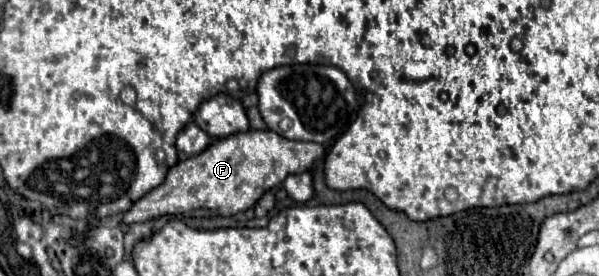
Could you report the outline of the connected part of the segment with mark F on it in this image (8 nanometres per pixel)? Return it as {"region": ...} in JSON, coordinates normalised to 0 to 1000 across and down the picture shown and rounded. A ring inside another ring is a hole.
{"region":[[[412,471],[412,478],[396,478],[379,500],[359,500],[352,522],[332,551],[329,565],[319,565],[306,587],[295,587],[292,601],[282,609],[279,645],[269,674],[242,703],[235,725],[222,739],[222,754],[205,783],[209,812],[219,804],[242,804],[252,790],[265,790],[275,775],[302,775],[302,761],[326,761],[326,783],[386,783],[396,768],[406,768],[456,674],[469,667],[482,630],[503,630],[516,616],[526,587],[526,572],[539,565],[543,536],[529,514],[506,514],[506,507],[482,507],[472,500],[469,486],[456,471]]]}

